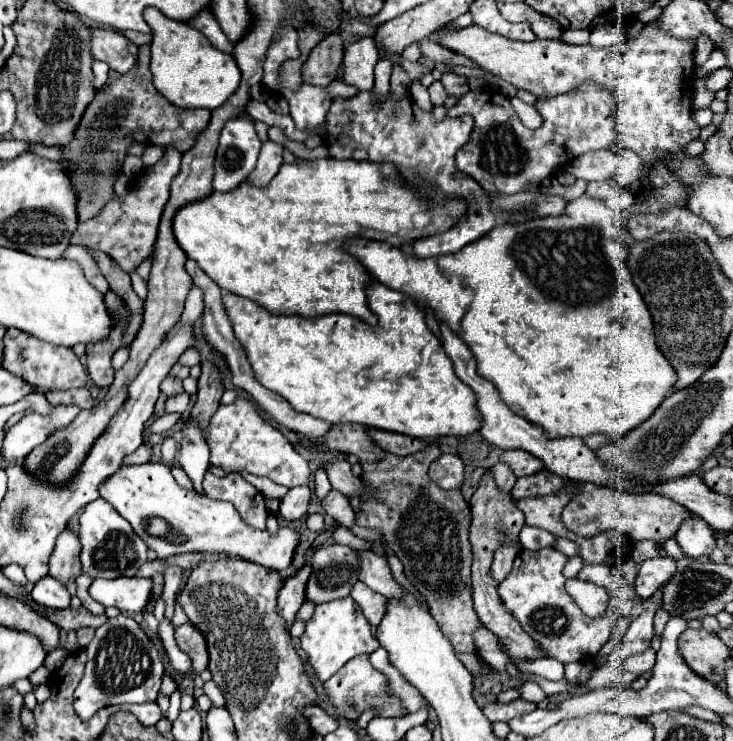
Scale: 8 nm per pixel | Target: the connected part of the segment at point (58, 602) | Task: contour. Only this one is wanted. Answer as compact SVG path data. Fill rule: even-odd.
M45 575L41 577L33 591L31 591L31 597L39 603L39 605L45 605L45 607L55 607L55 609L65 609L69 607L69 599L71 595L67 593L65 585L61 585L59 581L55 581L53 577Z

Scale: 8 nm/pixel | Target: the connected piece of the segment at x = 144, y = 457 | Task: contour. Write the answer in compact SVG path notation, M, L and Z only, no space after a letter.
M141 445L135 453L127 455L123 459L123 465L133 465L133 463L147 463L153 457L153 447L151 445Z

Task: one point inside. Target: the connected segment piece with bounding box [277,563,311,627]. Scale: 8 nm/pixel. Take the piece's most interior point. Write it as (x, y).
(292, 594)

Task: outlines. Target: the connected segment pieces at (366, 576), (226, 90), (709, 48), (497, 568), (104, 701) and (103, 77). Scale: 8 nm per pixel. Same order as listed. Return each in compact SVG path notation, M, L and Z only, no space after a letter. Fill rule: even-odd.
M357 551L357 557L361 559L359 581L363 581L367 587L381 593L383 597L401 595L401 587L397 587L393 575L391 575L391 569L381 555L377 555L373 551Z
M147 7L145 9L145 21L149 23L149 27L153 27L151 31L151 73L153 73L153 85L157 87L157 91L161 95L165 95L173 105L177 107L185 107L185 109L217 109L221 107L239 87L241 81L241 73L239 67L233 59L233 55L221 53L217 51L209 39L205 39L205 35L201 35L201 31L189 27L187 23L181 21L173 21L165 15L161 15L161 11L157 11L155 7Z
M701 37L701 39L697 39L697 47L695 47L695 51L693 51L693 59L695 59L695 65L699 67L699 65L703 65L707 59L709 59L709 55L713 53L713 45L711 45L711 41L709 39L705 39L705 37Z
M509 543L509 545L497 547L497 551L493 555L493 565L491 565L491 575L497 583L501 583L505 579L505 575L511 571L513 559L519 555L519 551L521 551L519 543Z
M119 615L101 625L89 643L87 665L81 685L75 689L75 711L81 719L91 719L101 707L115 703L153 703L163 679L163 659L157 645L127 615Z
M95 61L95 63L93 63L93 73L95 73L95 89L99 89L99 87L103 87L105 81L107 81L109 65L107 65L107 63L101 63L101 61Z

